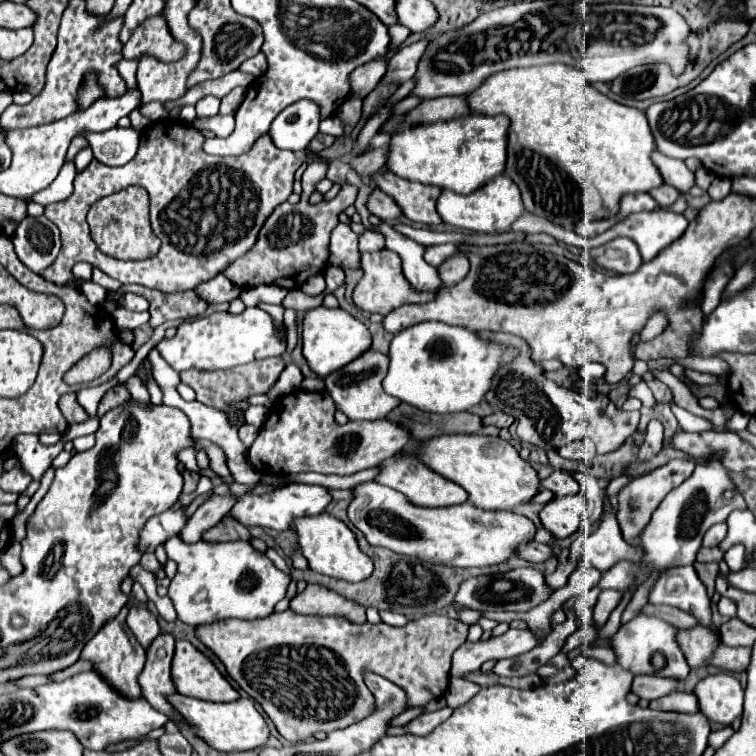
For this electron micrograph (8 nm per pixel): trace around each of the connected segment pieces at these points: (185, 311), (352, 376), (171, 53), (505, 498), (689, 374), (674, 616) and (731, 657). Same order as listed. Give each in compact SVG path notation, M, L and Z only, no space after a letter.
M128 286L128 290L144 296L150 302L150 316L152 316L152 326L160 326L170 320L184 320L184 318L198 318L206 310L206 302L196 296L194 290L184 290L184 292L156 292L150 288L140 288L140 286Z
M368 350L358 360L332 372L326 378L326 388L334 398L338 410L342 410L350 420L380 420L380 418L386 418L388 412L392 412L392 408L400 404L400 400L388 396L382 390L382 380L386 372L388 372L388 356L376 350Z
M160 14L140 24L122 50L124 58L140 58L144 52L164 62L174 62L184 56L184 46L172 40L168 26Z
M446 434L428 440L420 454L422 462L434 472L440 472L448 480L456 482L468 492L468 500L482 510L512 510L526 504L540 492L538 472L520 458L518 450L500 436L482 434Z
M685 369L685 376L699 385L713 385L719 383L717 376L691 369Z
M646 604L642 608L642 612L646 612L646 614L658 614L664 620L668 620L670 624L674 624L676 628L682 628L682 630L700 626L700 622L692 614L688 614L688 612L680 610L680 608L672 608L672 606L652 606L652 604Z
M722 644L716 650L716 654L712 656L710 664L718 666L718 668L740 672L740 670L746 670L746 666L750 662L750 652L752 652L750 648L730 648L730 646Z

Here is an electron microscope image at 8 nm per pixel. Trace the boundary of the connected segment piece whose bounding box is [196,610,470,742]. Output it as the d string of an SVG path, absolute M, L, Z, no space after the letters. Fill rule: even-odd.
M292 610L274 612L258 620L218 620L206 626L198 626L198 638L224 662L228 674L246 690L270 716L282 738L288 742L304 742L316 732L332 732L346 728L374 710L374 696L364 684L362 672L380 674L394 684L402 686L408 694L410 706L424 706L434 698L444 696L448 688L448 672L452 666L452 654L466 642L468 624L446 616L424 616L412 620L406 626L380 624L352 624L342 616L304 616Z

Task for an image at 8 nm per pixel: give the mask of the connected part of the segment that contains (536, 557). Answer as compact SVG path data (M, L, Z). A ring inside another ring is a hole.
M530 540L528 544L524 544L524 546L518 550L518 556L524 558L524 560L528 560L528 562L534 562L534 564L542 564L542 562L546 562L546 560L550 560L550 558L558 558L558 556L552 552L550 546L538 544L538 542L534 542L534 540Z

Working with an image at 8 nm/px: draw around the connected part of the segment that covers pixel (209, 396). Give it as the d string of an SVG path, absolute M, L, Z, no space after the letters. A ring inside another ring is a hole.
M274 356L274 358L264 358L264 360L250 362L248 366L236 366L236 368L228 368L228 370L214 370L214 372L184 370L184 372L180 372L180 380L196 390L196 400L198 402L220 408L220 410L234 410L234 408L228 406L232 400L244 400L244 396L268 392L268 388L280 376L284 364L286 362L280 356Z

